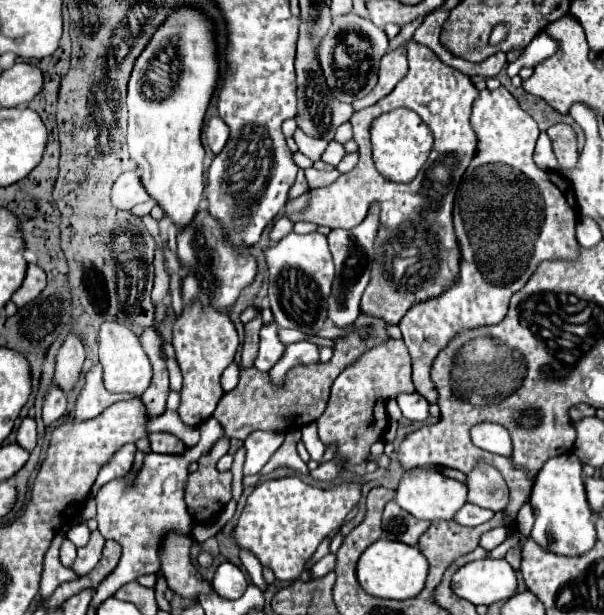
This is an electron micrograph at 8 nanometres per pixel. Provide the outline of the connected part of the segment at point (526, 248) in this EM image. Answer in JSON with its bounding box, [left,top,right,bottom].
[400,88,578,404]

